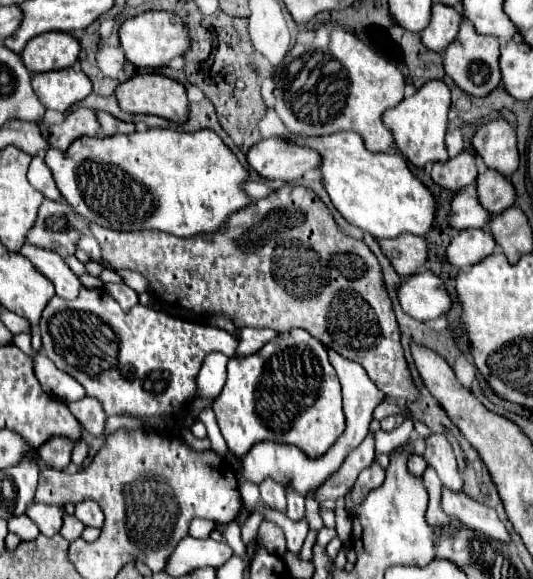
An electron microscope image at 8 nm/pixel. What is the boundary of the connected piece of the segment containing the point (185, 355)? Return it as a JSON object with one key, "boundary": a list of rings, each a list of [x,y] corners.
{"boundary":[[[83,288],[79,292],[79,296],[75,300],[63,300],[59,296],[53,296],[51,302],[47,304],[47,308],[43,310],[43,316],[41,316],[41,338],[43,338],[43,350],[47,354],[47,358],[63,372],[71,374],[75,380],[81,382],[81,386],[87,390],[87,396],[91,398],[97,398],[105,410],[107,416],[113,416],[113,414],[125,414],[125,412],[131,412],[131,414],[139,414],[139,416],[159,416],[159,414],[179,414],[181,408],[193,398],[195,394],[195,378],[201,370],[201,364],[205,360],[207,354],[211,352],[223,352],[225,356],[233,356],[235,354],[235,348],[237,348],[237,338],[227,332],[227,330],[221,330],[221,328],[215,328],[215,326],[205,326],[205,324],[195,324],[195,322],[185,322],[185,320],[179,320],[179,318],[173,318],[169,314],[163,314],[159,310],[153,310],[153,308],[147,308],[147,306],[133,306],[131,310],[123,310],[103,288],[101,290],[89,290],[89,288]]]}

